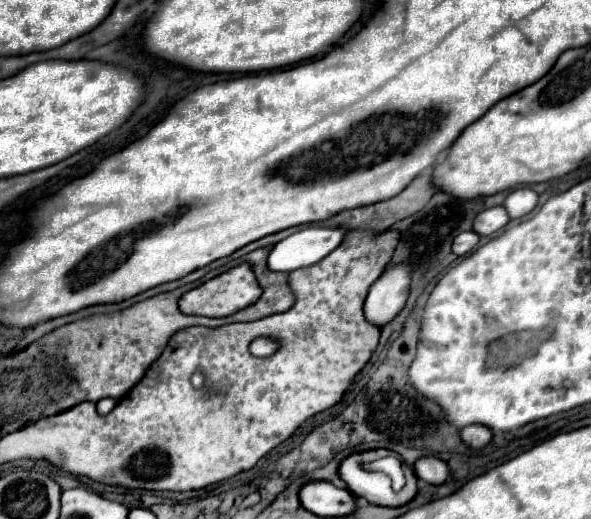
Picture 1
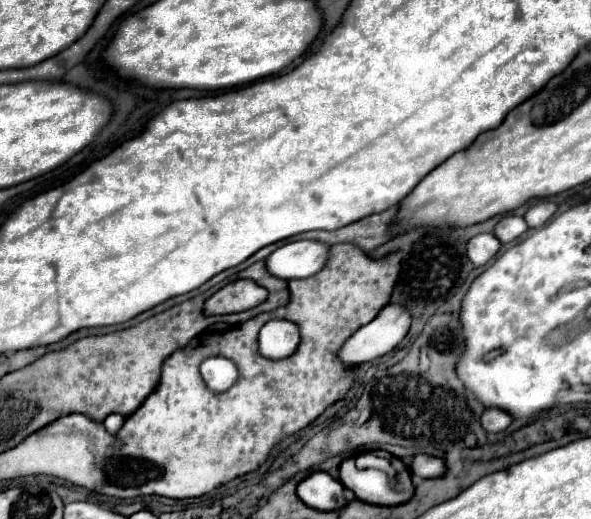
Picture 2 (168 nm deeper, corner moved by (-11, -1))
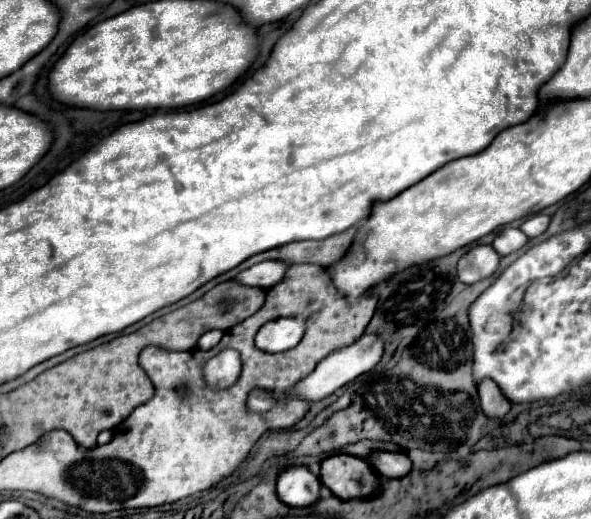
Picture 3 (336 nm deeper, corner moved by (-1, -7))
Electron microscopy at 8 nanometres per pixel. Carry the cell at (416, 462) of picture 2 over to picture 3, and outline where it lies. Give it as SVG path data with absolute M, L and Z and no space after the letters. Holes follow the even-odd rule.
M377 453L373 457L373 467L377 469L377 473L381 473L387 479L401 479L405 475L409 475L411 471L411 459L405 453Z

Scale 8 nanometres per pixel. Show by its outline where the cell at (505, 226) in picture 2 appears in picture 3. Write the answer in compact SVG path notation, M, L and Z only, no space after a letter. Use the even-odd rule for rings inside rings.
M507 227L493 239L493 249L499 255L507 255L507 253L521 249L525 243L527 243L527 235L523 231L519 231L515 227Z

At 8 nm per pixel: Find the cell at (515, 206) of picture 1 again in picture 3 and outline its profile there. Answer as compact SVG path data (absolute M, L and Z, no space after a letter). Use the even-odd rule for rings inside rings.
M531 215L529 219L525 219L523 223L521 223L521 231L527 235L527 237L539 237L545 229L547 229L547 225L549 225L549 221L551 221L551 217L547 217L547 215Z

